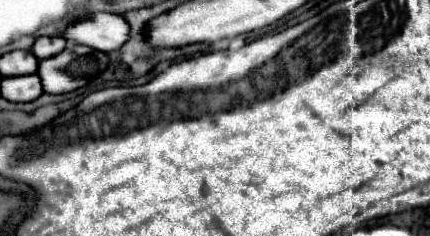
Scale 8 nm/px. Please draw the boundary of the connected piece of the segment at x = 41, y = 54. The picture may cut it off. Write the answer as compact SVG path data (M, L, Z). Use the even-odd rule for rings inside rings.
M38 37L34 47L32 47L32 53L42 61L42 59L58 55L64 49L66 49L66 39L64 37Z

